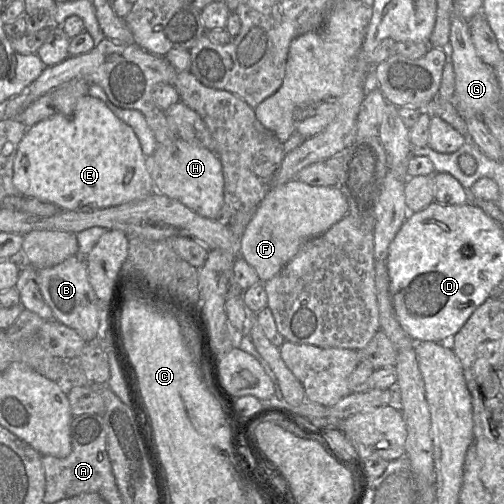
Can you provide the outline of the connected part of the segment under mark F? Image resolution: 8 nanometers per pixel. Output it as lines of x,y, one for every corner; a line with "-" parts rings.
298,179
271,187
258,205
241,237
240,257
243,257
257,272
261,282
276,276
309,240
324,234
348,214
347,199
338,186
311,186

